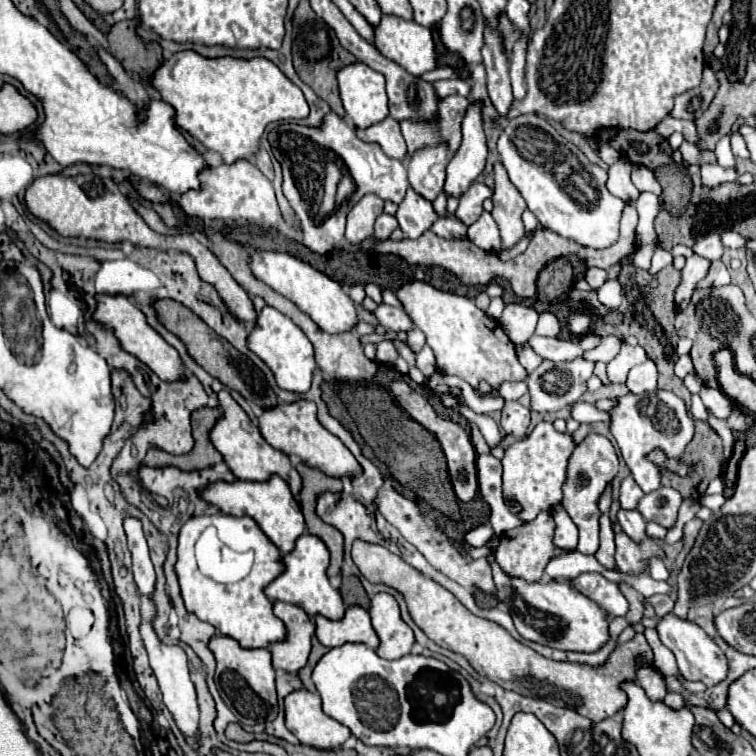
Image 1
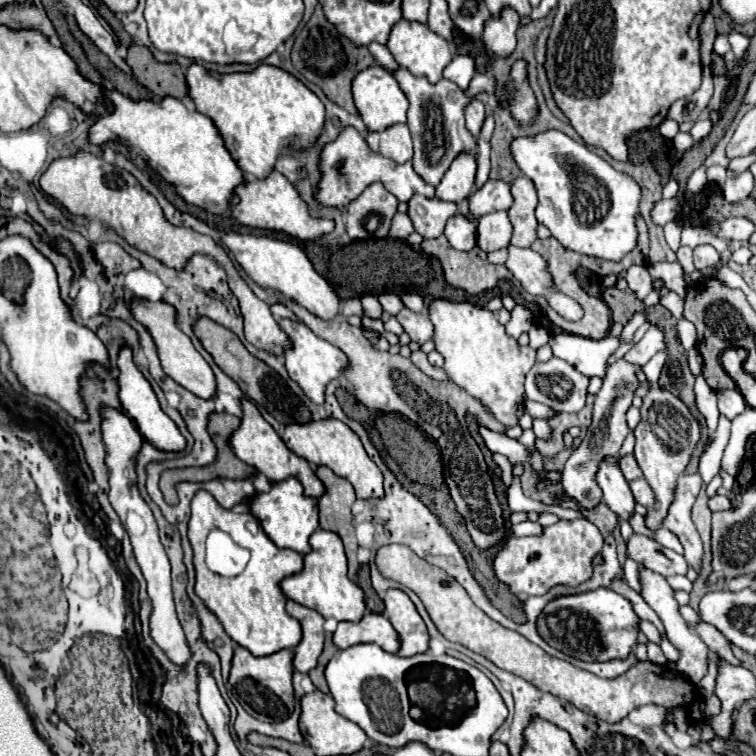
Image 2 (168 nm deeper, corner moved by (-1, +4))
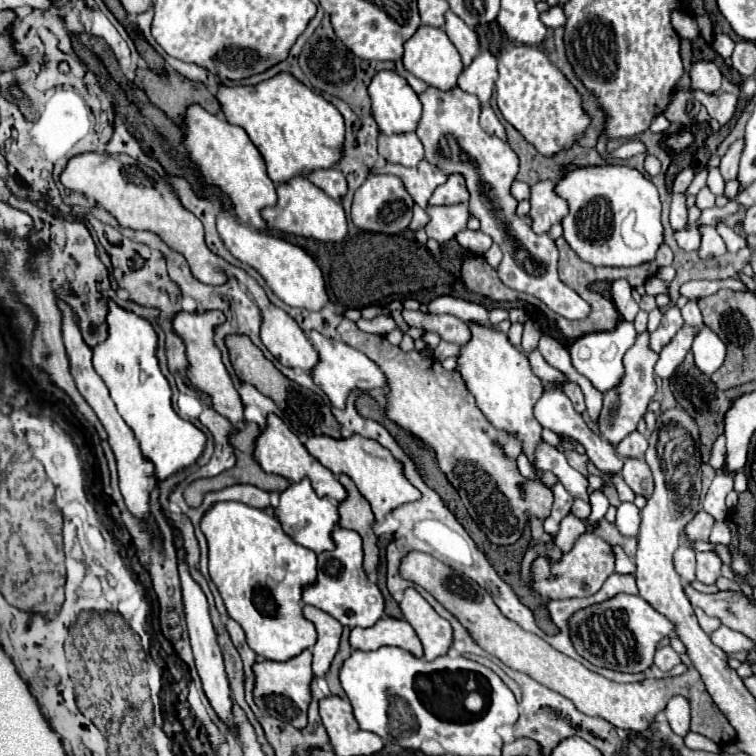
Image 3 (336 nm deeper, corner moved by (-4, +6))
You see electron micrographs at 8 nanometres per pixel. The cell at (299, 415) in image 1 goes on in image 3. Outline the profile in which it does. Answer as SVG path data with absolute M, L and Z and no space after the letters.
M355 433L343 439L331 439L327 435L313 435L303 445L323 467L333 471L335 475L345 473L355 481L359 493L369 501L375 519L383 519L389 511L393 511L401 503L409 503L421 497L421 493L403 477L401 463L397 463L385 447L381 447L377 441L369 437L355 435Z

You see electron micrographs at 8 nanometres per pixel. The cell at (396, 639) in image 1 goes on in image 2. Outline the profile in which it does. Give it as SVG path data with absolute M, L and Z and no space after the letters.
M390 589L384 597L384 605L386 605L384 615L388 617L392 627L398 631L402 641L398 655L412 657L418 653L426 653L430 635L428 635L426 623L418 615L410 597L400 589Z

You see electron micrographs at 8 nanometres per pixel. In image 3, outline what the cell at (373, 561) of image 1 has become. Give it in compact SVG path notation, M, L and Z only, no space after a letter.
M409 551L401 559L399 575L415 585L421 585L425 591L429 591L455 619L459 619L459 623L467 629L471 639L481 649L485 649L487 653L491 653L493 657L503 661L507 667L521 671L525 675L533 677L535 681L539 681L541 685L565 695L585 715L603 717L605 721L609 721L611 725L621 727L621 729L643 731L649 727L655 713L665 709L667 701L673 695L683 695L691 707L691 731L701 733L721 745L731 743L735 739L735 729L729 725L727 717L715 707L699 673L693 667L689 667L687 673L683 673L681 677L643 679L643 681L625 683L625 685L607 681L603 675L589 671L581 663L577 663L577 661L569 659L567 655L559 653L557 649L553 649L541 637L537 637L529 631L523 631L517 623L503 617L501 611L495 607L493 599L487 595L487 591L483 591L483 587L479 587L473 579L455 573L451 567L447 567L433 555L421 553L421 551Z

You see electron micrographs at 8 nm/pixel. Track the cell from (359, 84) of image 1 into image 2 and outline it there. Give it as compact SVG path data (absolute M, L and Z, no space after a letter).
M380 65L364 69L364 73L356 75L356 81L352 83L352 93L356 101L356 109L362 115L364 123L370 131L384 131L396 123L406 123L406 111L408 111L408 99L402 93L398 81Z

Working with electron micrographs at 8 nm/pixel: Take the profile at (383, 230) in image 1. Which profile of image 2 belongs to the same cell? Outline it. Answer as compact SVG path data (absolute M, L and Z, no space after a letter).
M396 213L396 217L392 219L390 237L400 237L400 239L406 239L412 231L414 231L414 225L412 225L410 217L408 217L408 215L402 215L402 213Z

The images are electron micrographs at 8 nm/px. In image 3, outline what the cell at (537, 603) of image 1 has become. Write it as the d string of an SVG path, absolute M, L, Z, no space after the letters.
M617 593L615 597L579 609L569 617L569 637L575 651L597 667L607 667L627 673L643 673L653 663L653 653L657 643L673 633L673 623L657 613L645 599L639 595Z

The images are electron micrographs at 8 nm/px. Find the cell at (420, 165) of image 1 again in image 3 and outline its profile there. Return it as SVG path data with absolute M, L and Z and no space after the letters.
M427 87L419 93L419 101L423 105L423 115L415 133L425 147L425 159L443 173L461 173L467 179L467 189L475 195L471 213L481 221L481 231L487 233L503 251L503 261L497 267L499 279L511 289L541 299L549 309L565 319L585 319L591 307L587 307L587 301L559 279L555 243L547 233L535 235L527 217L515 217L517 201L511 197L509 187L517 175L519 161L505 141L495 139L481 129L479 99L459 87L453 87L451 91Z

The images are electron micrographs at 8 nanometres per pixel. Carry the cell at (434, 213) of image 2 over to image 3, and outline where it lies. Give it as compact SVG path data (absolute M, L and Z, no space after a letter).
M465 203L449 205L449 207L429 205L425 211L429 215L429 223L425 225L427 237L431 237L439 243L453 239L459 231L463 231L467 227L469 209L467 209Z

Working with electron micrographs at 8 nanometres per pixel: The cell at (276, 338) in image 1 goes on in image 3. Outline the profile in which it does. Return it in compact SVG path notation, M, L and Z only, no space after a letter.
M309 331L307 337L311 339L311 345L315 347L315 351L319 353L319 363L315 365L315 371L311 371L311 379L329 397L333 407L341 409L345 405L349 391L355 391L355 389L367 391L367 389L377 389L377 387L387 385L381 369L369 357L365 357L361 351L349 347L347 343L343 343L339 339L325 337L319 331Z

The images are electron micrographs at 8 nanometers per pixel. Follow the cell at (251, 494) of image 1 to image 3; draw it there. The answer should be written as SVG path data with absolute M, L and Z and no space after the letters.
M309 479L291 483L285 491L281 491L279 505L275 507L275 517L279 519L283 531L299 545L303 545L315 553L323 553L323 551L329 551L335 547L335 543L331 541L331 531L339 521L337 503L327 497L317 497Z

